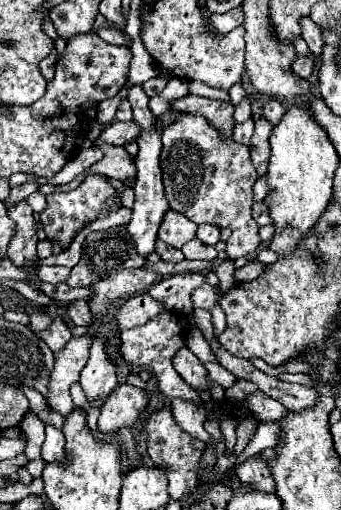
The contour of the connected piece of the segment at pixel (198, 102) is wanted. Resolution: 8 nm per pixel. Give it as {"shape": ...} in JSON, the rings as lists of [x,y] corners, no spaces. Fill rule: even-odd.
{"shape":[[[188,93],[186,97],[170,101],[170,109],[182,111],[182,113],[204,115],[222,135],[232,135],[234,107],[230,103],[216,101],[216,99],[206,99],[206,97],[198,97],[198,95]]]}

